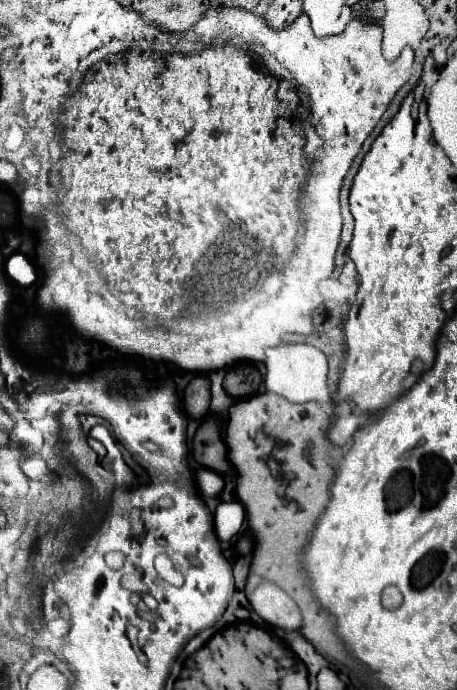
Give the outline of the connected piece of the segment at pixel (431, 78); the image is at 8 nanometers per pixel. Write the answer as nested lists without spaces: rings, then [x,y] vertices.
[[[427,59],[427,63],[425,63],[425,69],[423,69],[423,81],[425,83],[435,83],[439,79],[439,65],[435,63],[435,59]]]

